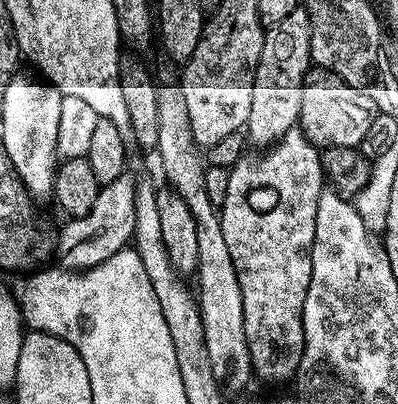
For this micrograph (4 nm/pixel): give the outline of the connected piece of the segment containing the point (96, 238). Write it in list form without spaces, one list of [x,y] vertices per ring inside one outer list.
[[[113,182],[104,185],[93,204],[83,218],[68,219],[57,236],[55,248],[59,250],[58,263],[66,271],[87,271],[93,266],[111,258],[113,254],[126,247],[134,237],[136,226],[135,190],[134,183]]]

